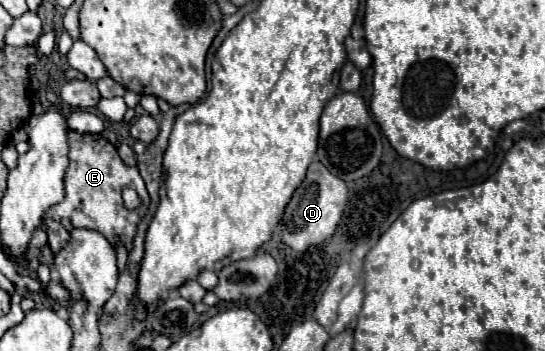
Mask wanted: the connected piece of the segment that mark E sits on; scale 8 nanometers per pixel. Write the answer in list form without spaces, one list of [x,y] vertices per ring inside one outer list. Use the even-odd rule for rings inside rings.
[[[69,130],[69,168],[65,174],[65,200],[55,204],[43,218],[49,234],[49,246],[57,254],[69,240],[69,232],[63,228],[61,220],[67,218],[75,228],[89,228],[101,232],[111,244],[117,244],[123,240],[127,250],[133,244],[133,236],[137,232],[139,220],[147,214],[149,208],[149,194],[145,188],[143,178],[139,176],[139,170],[133,166],[125,166],[123,160],[117,154],[117,148],[101,134],[77,134]],[[123,188],[133,188],[143,204],[135,210],[127,210],[123,206],[121,192]]]

